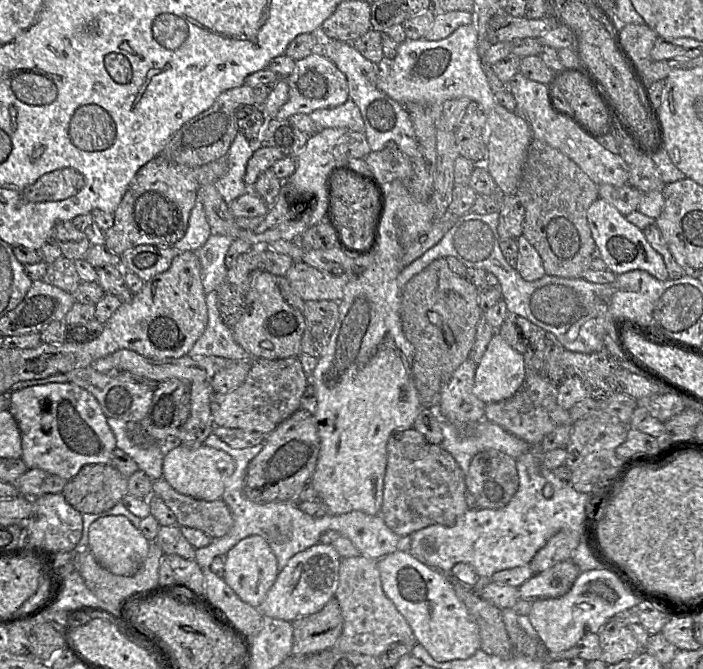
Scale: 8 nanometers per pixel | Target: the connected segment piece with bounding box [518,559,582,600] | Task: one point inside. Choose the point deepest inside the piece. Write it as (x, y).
(557, 581)

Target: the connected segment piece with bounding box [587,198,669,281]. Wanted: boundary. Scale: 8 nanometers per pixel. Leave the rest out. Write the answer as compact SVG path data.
M601 198L596 199L587 211L587 220L600 258L615 275L644 270L661 281L669 278L663 257L652 248L643 231L628 222L613 205Z

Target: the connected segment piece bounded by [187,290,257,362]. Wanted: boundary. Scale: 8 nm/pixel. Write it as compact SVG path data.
M217 292L206 294L208 323L202 336L195 342L187 355L190 357L218 356L230 360L253 360L250 353L234 338L233 331L221 319L217 308Z

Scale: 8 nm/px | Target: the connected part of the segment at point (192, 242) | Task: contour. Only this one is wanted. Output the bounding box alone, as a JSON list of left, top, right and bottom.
[173,195,213,252]

